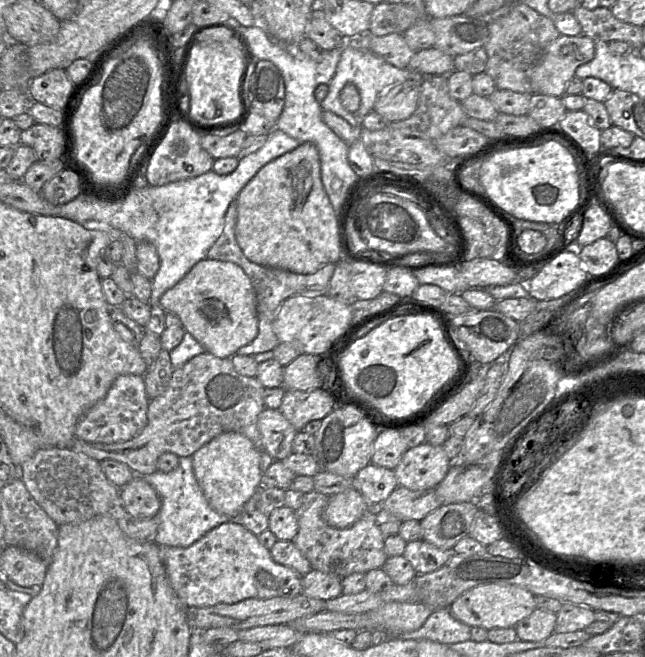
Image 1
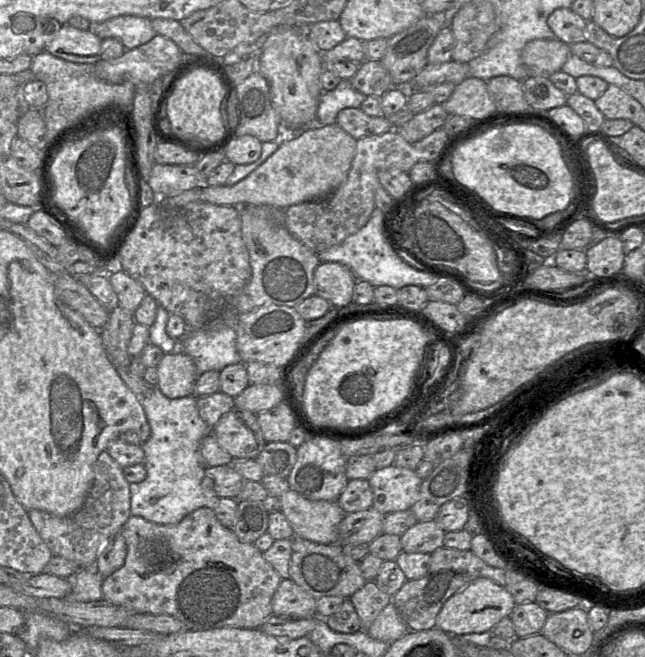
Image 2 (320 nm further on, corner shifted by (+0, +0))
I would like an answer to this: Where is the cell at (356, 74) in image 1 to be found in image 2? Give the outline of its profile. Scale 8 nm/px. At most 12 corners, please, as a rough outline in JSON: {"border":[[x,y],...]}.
{"border":[[349,80],[321,94],[316,119],[335,124],[341,110],[366,97]]}

